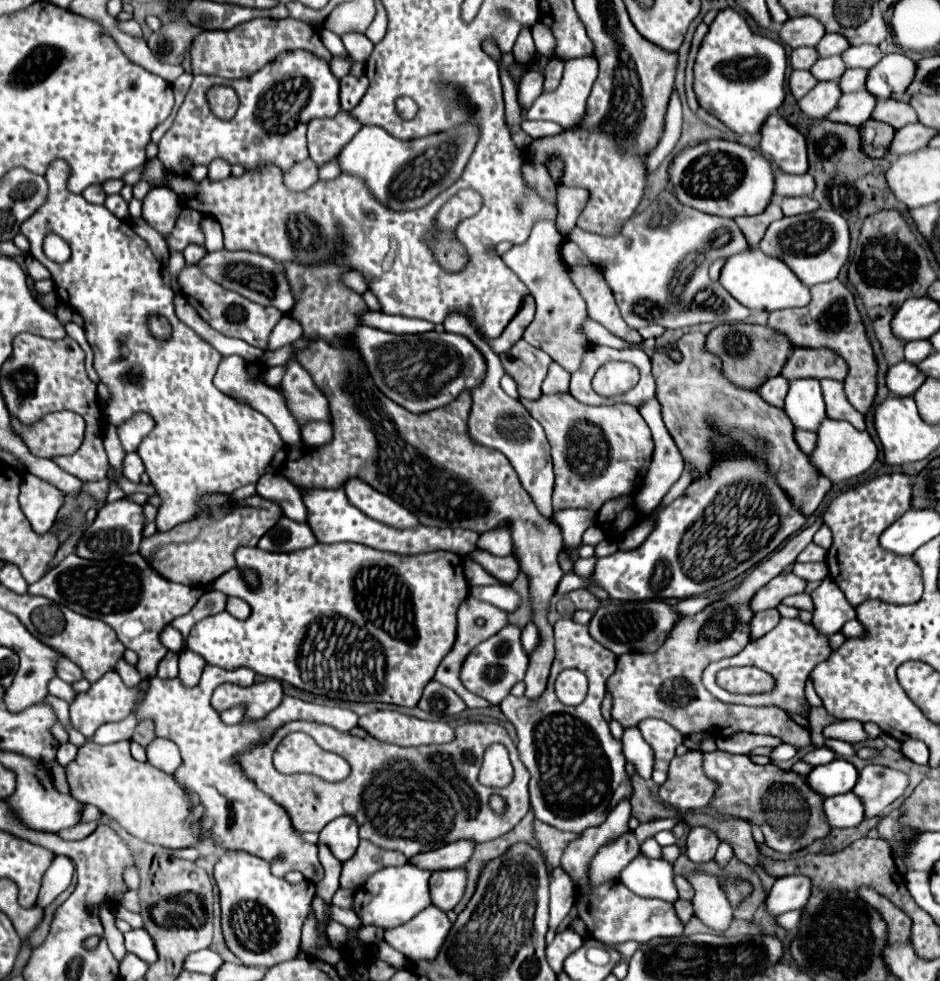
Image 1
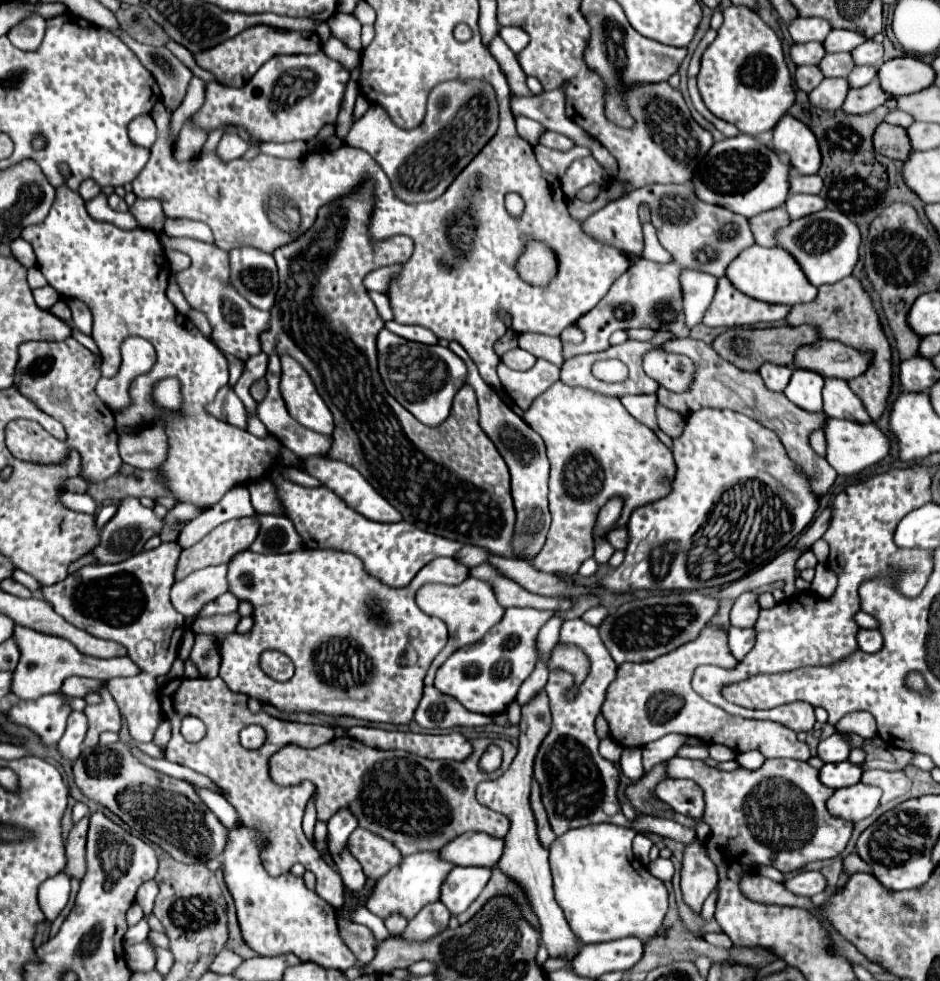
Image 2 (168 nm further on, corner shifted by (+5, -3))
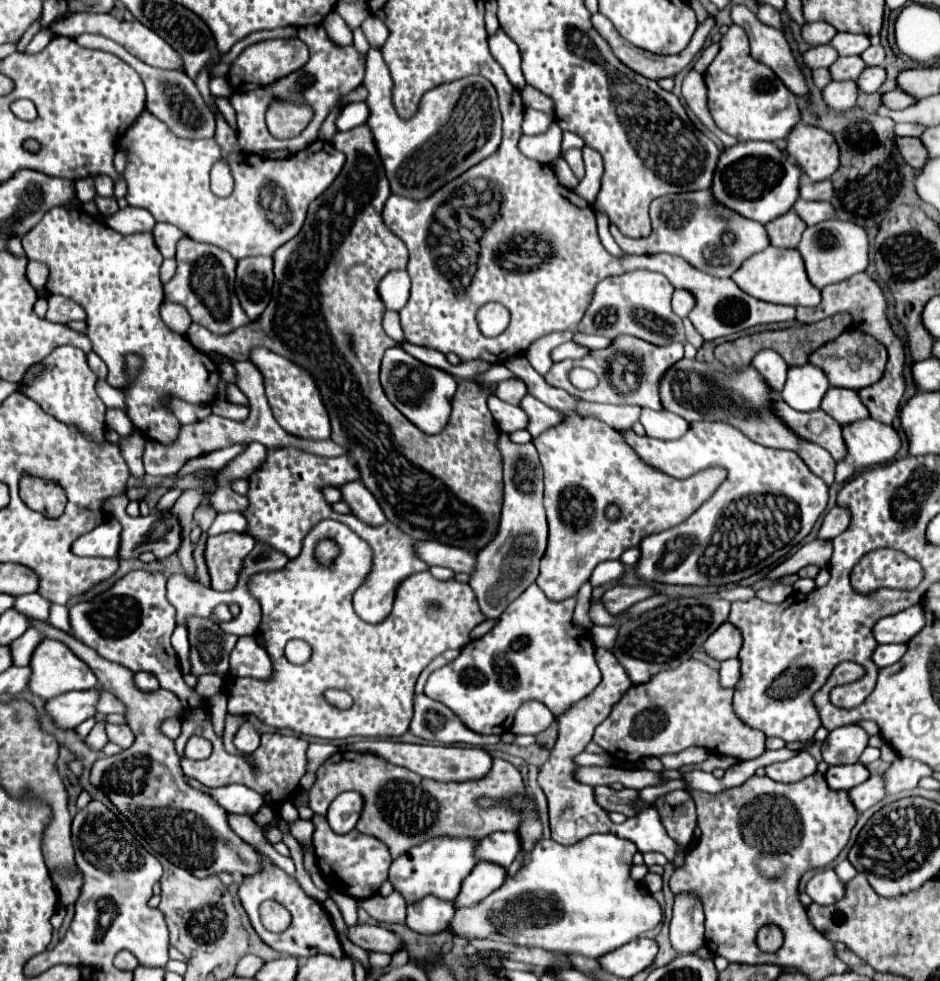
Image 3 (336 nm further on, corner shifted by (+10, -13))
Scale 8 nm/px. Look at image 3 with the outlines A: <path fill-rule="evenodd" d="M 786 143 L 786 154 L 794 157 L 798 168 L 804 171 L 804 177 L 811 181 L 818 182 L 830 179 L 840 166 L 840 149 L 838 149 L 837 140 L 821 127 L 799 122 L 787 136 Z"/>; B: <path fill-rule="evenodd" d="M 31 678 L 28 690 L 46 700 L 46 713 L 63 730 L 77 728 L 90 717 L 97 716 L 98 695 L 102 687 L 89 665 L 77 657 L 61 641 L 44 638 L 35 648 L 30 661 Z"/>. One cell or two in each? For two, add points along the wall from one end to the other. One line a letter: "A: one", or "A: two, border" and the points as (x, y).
A: one
B: two, border (98, 685), (86, 690), (69, 690), (46, 700)

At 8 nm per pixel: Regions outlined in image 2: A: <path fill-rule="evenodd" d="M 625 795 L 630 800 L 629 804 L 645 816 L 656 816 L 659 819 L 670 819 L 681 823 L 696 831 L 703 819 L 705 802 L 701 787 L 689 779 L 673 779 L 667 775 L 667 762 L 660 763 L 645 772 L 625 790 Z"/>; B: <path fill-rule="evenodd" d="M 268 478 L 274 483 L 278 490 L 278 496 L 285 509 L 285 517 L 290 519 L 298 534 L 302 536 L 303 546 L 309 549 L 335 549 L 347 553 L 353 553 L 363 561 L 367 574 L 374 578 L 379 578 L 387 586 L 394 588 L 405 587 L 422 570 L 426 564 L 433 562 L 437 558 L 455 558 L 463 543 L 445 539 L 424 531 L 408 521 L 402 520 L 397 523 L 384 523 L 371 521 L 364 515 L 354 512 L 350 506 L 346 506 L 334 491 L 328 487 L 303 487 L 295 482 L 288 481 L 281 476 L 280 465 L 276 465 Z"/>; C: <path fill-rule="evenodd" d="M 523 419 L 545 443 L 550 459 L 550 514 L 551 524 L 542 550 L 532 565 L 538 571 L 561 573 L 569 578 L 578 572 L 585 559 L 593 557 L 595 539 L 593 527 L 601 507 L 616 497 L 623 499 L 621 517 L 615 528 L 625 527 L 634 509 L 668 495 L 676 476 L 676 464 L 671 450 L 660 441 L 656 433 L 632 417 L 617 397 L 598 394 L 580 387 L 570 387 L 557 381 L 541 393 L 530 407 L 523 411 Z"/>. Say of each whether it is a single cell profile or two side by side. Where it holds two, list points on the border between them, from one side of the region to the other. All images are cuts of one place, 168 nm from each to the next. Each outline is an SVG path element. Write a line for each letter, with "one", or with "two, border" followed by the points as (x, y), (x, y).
A: two, border (667, 777), (654, 788), (654, 793), (677, 812), (687, 817), (700, 818)
B: one
C: one

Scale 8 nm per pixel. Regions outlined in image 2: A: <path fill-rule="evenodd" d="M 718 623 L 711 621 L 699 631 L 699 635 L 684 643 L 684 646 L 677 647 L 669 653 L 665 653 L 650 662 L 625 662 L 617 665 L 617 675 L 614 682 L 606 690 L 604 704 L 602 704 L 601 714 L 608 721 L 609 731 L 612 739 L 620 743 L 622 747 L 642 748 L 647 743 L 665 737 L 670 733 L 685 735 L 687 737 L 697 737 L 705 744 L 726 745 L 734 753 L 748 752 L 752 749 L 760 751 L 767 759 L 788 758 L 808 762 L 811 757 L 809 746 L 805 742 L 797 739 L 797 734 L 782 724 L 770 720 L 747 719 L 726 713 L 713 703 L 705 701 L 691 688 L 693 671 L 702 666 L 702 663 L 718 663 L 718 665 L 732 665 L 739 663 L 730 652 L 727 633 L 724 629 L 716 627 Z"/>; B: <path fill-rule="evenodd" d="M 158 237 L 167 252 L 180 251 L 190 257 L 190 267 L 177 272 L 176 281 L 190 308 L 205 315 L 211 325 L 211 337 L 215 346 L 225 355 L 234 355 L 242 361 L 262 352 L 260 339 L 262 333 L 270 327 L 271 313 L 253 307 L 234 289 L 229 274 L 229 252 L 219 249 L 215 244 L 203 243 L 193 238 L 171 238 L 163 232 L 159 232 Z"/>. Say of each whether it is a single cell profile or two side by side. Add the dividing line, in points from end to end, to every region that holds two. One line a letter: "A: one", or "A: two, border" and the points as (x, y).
A: one
B: one

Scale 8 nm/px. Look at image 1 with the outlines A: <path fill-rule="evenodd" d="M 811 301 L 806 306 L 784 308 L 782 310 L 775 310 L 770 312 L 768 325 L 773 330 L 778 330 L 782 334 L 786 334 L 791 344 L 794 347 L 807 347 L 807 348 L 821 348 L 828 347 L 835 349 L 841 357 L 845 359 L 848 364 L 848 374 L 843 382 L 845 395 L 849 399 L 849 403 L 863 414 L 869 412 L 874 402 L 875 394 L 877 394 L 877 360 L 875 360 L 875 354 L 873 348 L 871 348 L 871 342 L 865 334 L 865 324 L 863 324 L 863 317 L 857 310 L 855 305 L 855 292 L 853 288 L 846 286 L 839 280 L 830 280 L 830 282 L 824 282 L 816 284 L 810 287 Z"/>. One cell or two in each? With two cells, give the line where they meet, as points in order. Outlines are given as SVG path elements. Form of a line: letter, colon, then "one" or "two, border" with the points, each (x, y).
A: one

